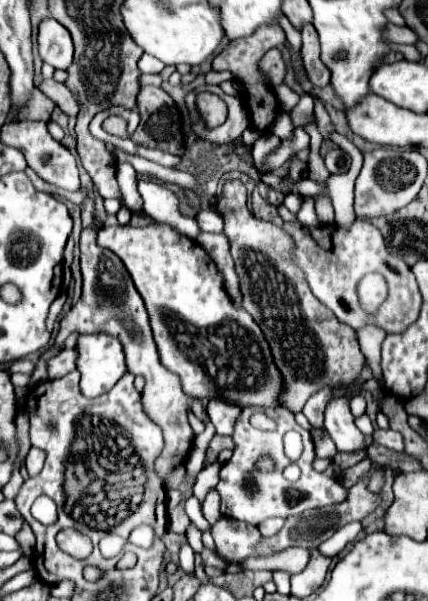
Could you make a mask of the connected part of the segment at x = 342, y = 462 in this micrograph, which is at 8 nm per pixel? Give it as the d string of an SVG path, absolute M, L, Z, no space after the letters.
M362 450L362 454L342 454L342 452L338 452L338 454L334 456L334 464L336 464L338 468L346 470L346 468L350 468L352 464L358 464L358 462L364 460L364 458L368 458L368 452L366 452L366 450Z

